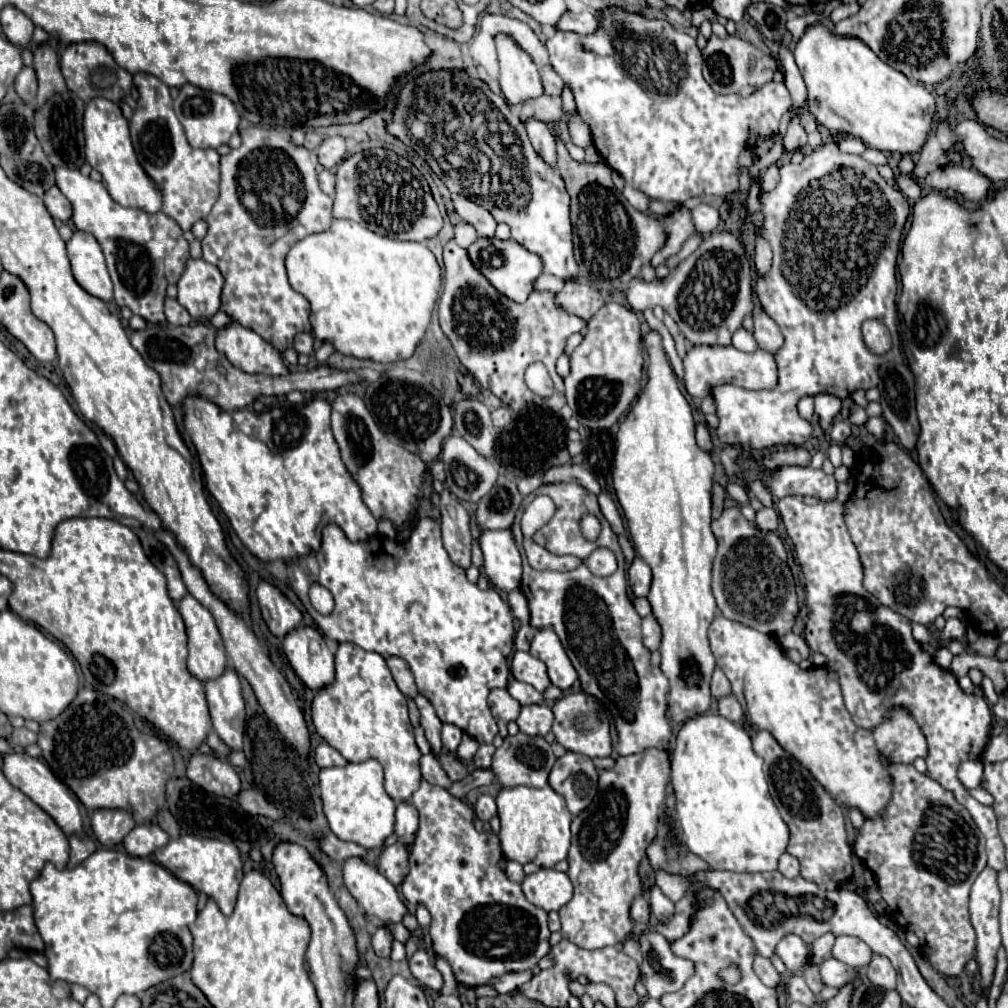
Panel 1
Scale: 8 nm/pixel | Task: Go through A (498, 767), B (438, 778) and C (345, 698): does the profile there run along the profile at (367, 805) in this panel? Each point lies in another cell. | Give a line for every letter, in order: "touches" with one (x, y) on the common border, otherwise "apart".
A: apart
B: apart
C: touches (383, 775)

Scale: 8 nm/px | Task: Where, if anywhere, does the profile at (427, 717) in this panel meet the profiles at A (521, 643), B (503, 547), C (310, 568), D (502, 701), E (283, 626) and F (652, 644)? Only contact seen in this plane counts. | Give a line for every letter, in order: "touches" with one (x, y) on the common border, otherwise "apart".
A: apart
B: apart
C: touches (432, 706)
D: apart
E: apart
F: apart

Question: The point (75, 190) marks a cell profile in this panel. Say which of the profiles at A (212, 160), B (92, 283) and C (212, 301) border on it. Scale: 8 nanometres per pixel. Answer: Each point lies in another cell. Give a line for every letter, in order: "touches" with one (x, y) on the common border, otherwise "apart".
A: touches (173, 219)
B: touches (103, 255)
C: touches (183, 268)

